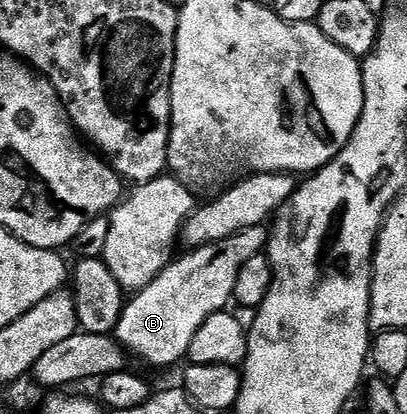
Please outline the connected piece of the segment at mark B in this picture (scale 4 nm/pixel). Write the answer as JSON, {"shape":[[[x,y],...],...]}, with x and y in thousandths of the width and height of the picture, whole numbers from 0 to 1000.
{"shape":[[[617,546],[568,575],[531,580],[494,599],[457,606],[457,618],[437,616],[415,630],[415,640],[391,659],[366,688],[346,698],[310,732],[292,778],[283,819],[310,853],[339,860],[356,879],[376,889],[415,889],[423,879],[452,872],[464,855],[464,838],[479,819],[489,787],[518,768],[518,758],[555,751],[575,732],[572,693],[587,652],[614,623],[644,616],[656,599],[656,560],[644,546]]]}

